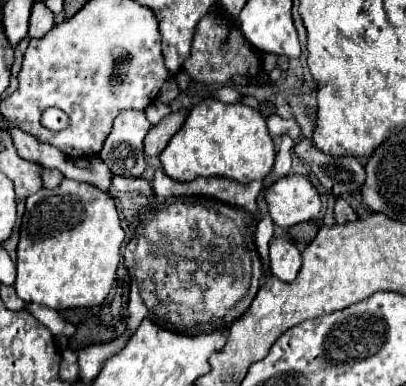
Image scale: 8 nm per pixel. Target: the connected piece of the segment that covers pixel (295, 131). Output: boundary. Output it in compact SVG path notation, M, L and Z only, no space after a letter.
M271 116L271 118L267 118L267 128L269 128L271 138L277 138L277 136L281 138L283 134L287 134L287 136L291 136L295 144L299 144L304 138L301 127L294 119Z

